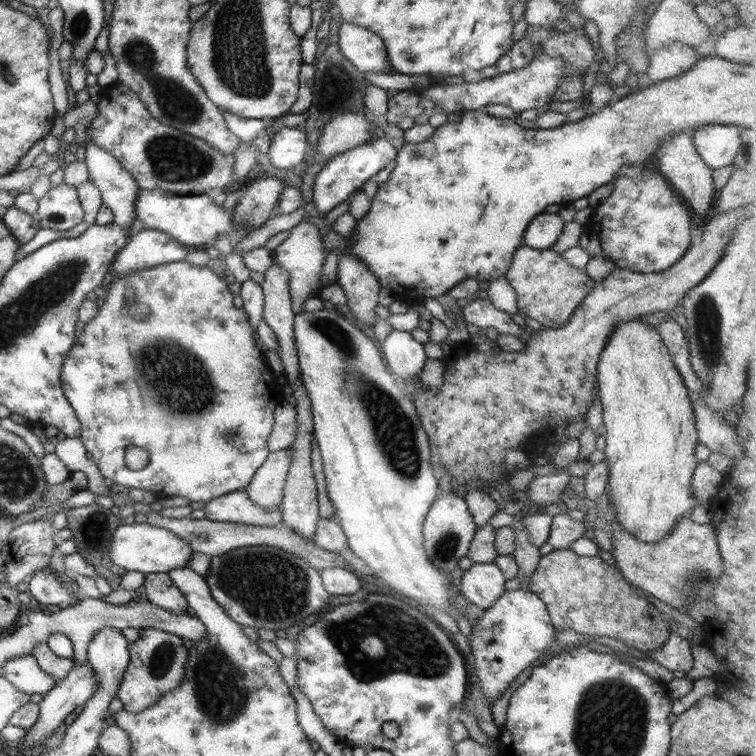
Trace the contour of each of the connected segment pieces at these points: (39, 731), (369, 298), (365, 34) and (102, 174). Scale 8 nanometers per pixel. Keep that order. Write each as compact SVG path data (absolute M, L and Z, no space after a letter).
M87 661L77 663L77 665L74 664L69 673L67 673L62 680L63 681L59 682L59 684L53 688L50 688L49 692L42 695L41 701L38 702L39 712L37 720L35 720L35 724L27 730L23 738L20 739L24 747L33 748L36 745L43 744L45 738L53 734L55 728L63 722L67 714L71 714L76 706L85 704L89 696L93 696L95 688L97 688L97 675L93 673L93 669L89 667Z
M351 253L340 254L336 264L335 283L346 296L347 308L357 320L373 325L378 318L374 313L380 289L377 278Z
M342 22L338 29L338 48L359 72L396 73L389 67L381 38L369 30Z
M89 126L85 128L85 153L84 163L87 166L88 178L91 183L95 184L95 188L100 192L100 198L103 206L113 212L113 224L125 228L125 230L132 230L136 225L135 221L135 200L137 200L137 192L140 188L135 180L124 170L124 168L103 148L95 146L91 142L89 136Z

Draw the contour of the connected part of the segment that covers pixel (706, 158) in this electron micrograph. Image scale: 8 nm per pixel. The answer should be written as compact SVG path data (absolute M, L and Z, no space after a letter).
M709 123L695 127L689 132L689 135L697 154L712 171L733 165L733 157L737 155L742 143L739 130L735 125L714 125Z

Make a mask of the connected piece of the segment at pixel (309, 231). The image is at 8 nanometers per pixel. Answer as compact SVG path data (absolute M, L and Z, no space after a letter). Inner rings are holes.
M299 221L293 228L289 229L287 237L272 250L275 254L275 262L287 272L289 276L289 294L291 302L291 310L294 314L302 312L303 302L312 296L318 297L319 274L321 272L321 264L325 258L325 250L321 243L321 234L315 224L306 221ZM311 292L315 292L314 295Z

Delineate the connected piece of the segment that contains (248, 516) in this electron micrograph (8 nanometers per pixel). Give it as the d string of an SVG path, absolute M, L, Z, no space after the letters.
M245 490L229 492L208 500L204 507L205 520L245 524L253 526L281 525L280 507L277 510L262 510L249 500Z

